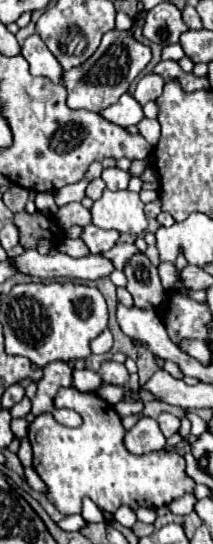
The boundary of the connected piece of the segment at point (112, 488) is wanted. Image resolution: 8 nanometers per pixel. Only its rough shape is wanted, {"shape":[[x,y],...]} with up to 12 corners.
{"shape":[[61,387],[29,425],[33,469],[63,515],[157,509],[195,483],[185,459],[133,455],[113,405]]}

